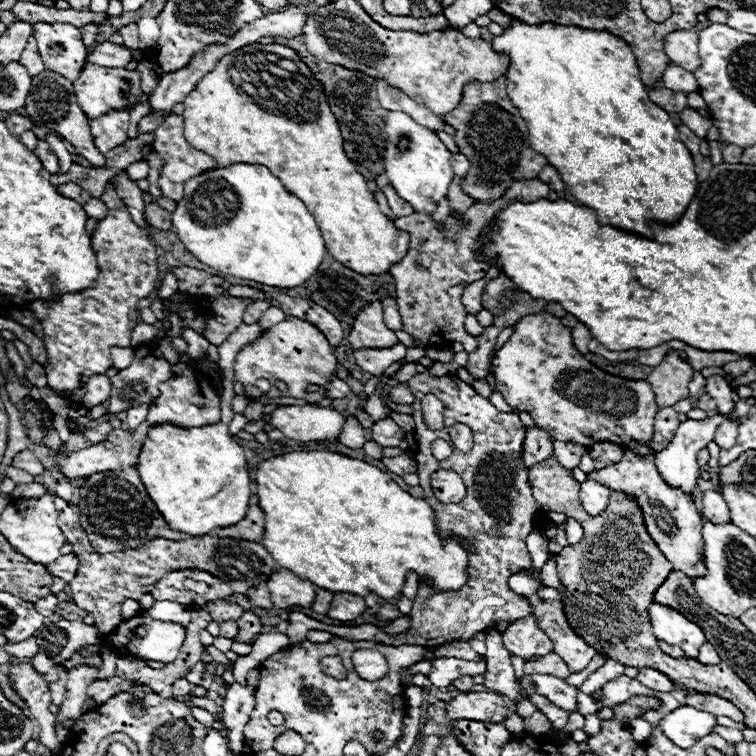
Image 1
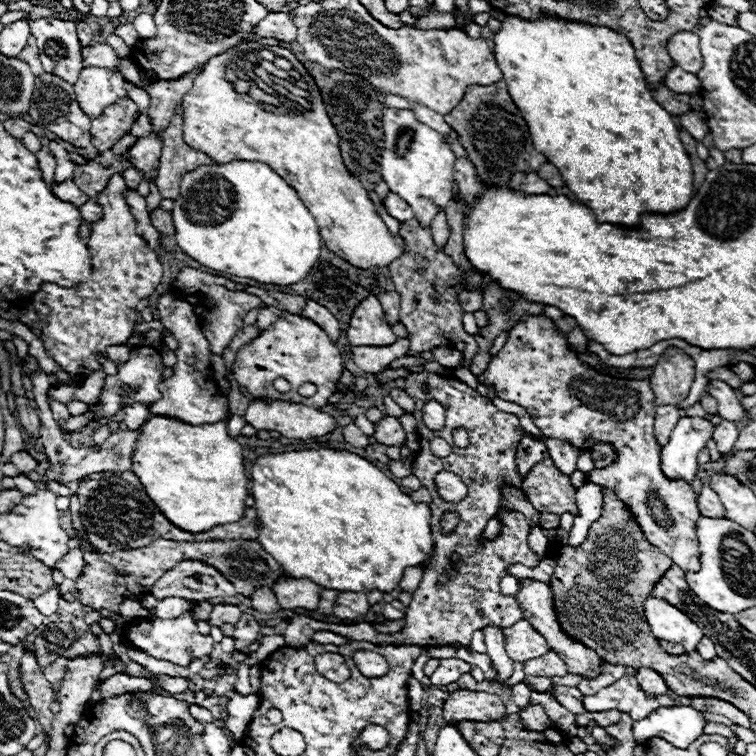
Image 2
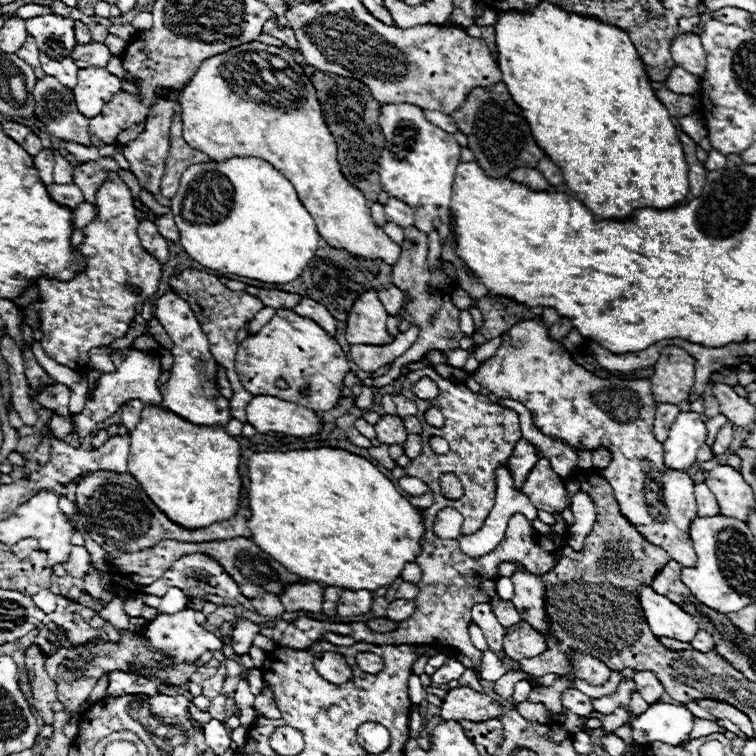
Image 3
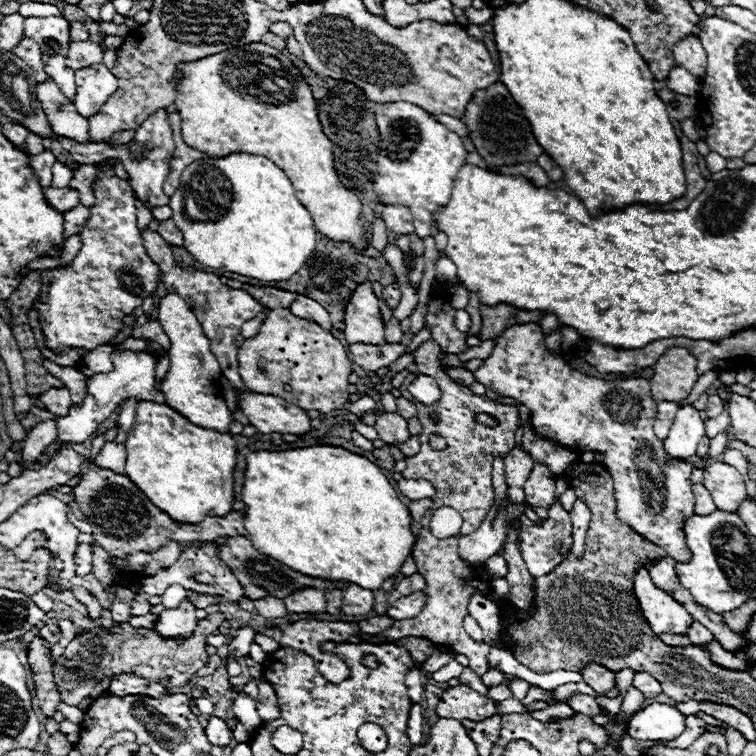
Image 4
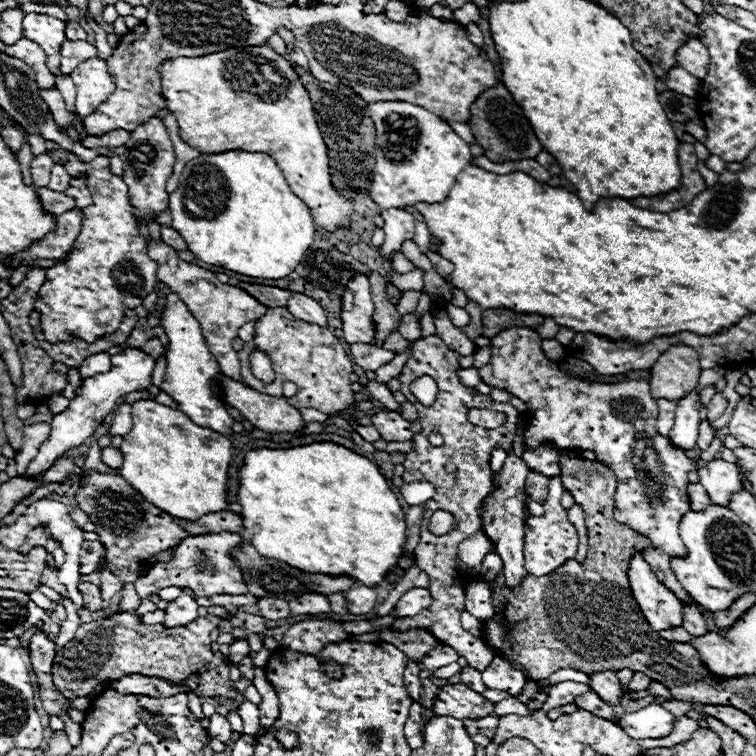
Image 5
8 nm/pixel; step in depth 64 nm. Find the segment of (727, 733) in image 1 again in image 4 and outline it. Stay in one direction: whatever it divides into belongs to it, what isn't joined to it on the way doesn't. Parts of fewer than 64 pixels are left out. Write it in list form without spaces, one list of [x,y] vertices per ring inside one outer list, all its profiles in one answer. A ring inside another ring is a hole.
[[[686,716],[686,728],[684,732],[674,738],[674,740],[662,740],[660,744],[668,746],[668,748],[688,748],[688,744],[692,744],[692,740],[696,740],[696,736],[700,736],[700,732],[706,730],[706,722],[702,722],[696,716]]]

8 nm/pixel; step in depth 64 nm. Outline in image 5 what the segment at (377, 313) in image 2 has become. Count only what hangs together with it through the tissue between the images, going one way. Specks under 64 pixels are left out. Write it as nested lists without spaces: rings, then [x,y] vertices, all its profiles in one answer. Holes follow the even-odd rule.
[[[354,274],[346,284],[342,296],[342,332],[348,344],[360,342],[374,342],[374,324],[372,324],[374,302],[370,294],[370,282],[364,274]]]

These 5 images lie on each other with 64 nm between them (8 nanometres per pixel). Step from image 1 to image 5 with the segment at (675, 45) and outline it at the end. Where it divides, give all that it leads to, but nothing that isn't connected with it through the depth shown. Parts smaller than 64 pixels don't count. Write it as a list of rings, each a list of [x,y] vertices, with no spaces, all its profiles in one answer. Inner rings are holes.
[[[690,38],[684,46],[678,48],[676,60],[678,60],[678,66],[682,66],[684,70],[688,70],[692,76],[700,80],[708,74],[710,56],[708,56],[706,46],[698,38]]]

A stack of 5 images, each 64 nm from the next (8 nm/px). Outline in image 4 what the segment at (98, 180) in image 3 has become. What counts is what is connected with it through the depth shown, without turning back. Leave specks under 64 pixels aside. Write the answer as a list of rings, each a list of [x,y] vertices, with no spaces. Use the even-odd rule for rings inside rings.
[[[82,164],[78,170],[74,170],[74,176],[70,180],[70,188],[74,188],[80,196],[80,204],[92,206],[94,204],[94,192],[92,192],[92,182],[96,180],[96,166],[92,164]]]

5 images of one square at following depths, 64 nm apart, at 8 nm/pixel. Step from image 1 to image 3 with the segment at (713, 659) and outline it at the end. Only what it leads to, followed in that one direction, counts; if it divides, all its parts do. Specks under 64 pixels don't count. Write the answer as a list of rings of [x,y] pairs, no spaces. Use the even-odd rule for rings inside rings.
[[[698,630],[690,644],[692,644],[692,648],[696,648],[696,650],[700,650],[700,652],[714,650],[714,640],[712,640],[712,636],[710,636],[708,632],[704,632],[704,630]]]

